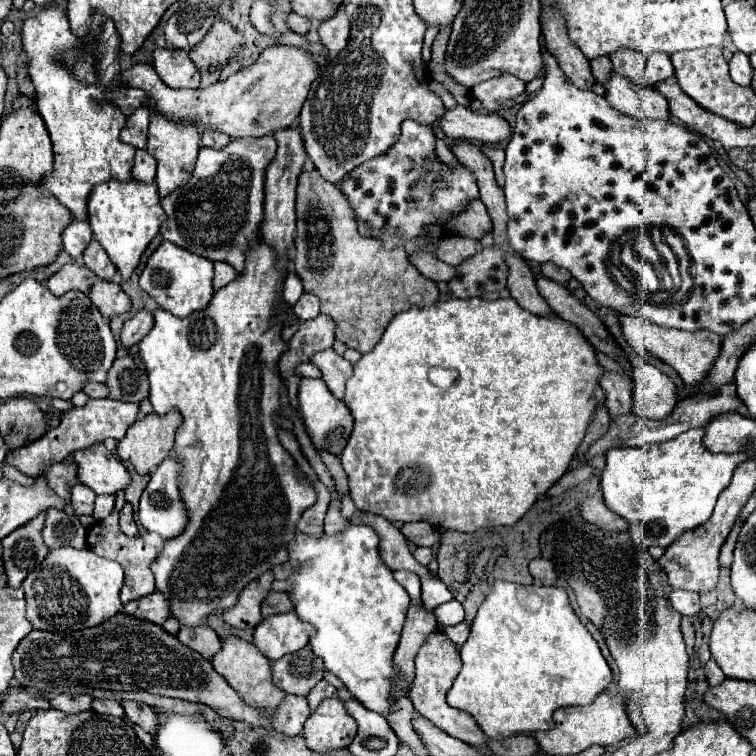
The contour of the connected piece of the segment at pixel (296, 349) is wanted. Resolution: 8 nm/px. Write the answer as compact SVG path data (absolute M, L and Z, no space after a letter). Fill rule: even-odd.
M318 314L314 320L306 320L300 324L296 334L288 342L288 350L280 356L278 368L282 378L286 380L292 408L296 408L296 392L300 384L300 376L294 374L296 364L308 362L312 352L330 348L334 342L334 332L336 332L336 322L326 314Z

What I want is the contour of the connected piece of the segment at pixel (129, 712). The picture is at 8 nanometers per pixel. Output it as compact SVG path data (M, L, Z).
M120 702L128 720L132 724L138 724L142 726L146 732L154 734L156 732L156 724L158 724L158 718L156 718L156 712L146 706L146 704L140 704L140 702Z

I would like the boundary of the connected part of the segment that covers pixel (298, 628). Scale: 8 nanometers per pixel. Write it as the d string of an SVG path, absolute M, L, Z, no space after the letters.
M294 612L274 614L264 618L256 630L254 640L256 648L270 660L278 660L288 652L296 652L308 644L312 626L300 622Z

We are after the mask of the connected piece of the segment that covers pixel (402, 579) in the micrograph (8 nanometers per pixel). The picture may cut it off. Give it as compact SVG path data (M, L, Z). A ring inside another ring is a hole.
M408 570L394 572L394 578L406 588L412 604L418 604L420 602L420 578L414 572L408 572Z

